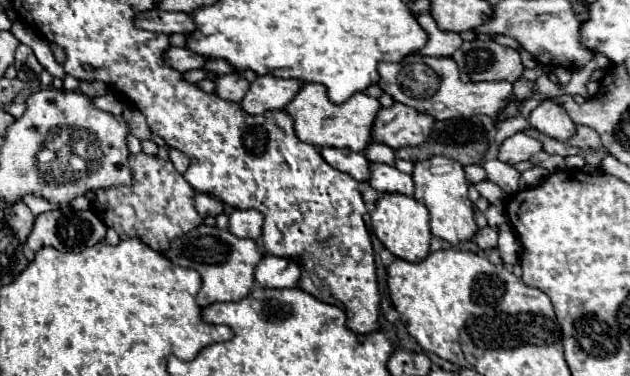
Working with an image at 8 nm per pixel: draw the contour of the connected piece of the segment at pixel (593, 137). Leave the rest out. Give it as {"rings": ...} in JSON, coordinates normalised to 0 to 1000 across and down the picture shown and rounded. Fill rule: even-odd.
{"rings":[[[917,332],[914,338],[914,359],[908,370],[902,370],[902,386],[917,391],[921,402],[933,402],[933,396],[956,391],[949,354],[943,343],[937,343],[937,338],[927,338],[927,332]]]}

